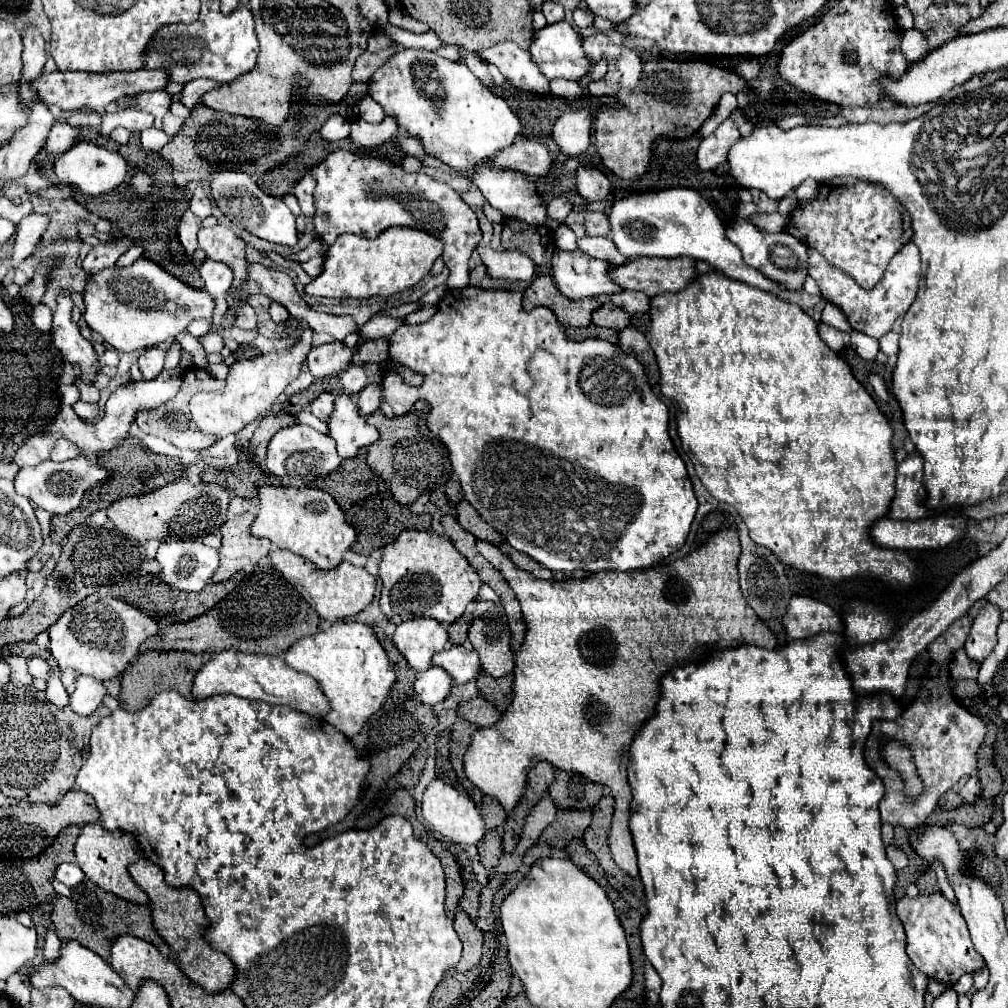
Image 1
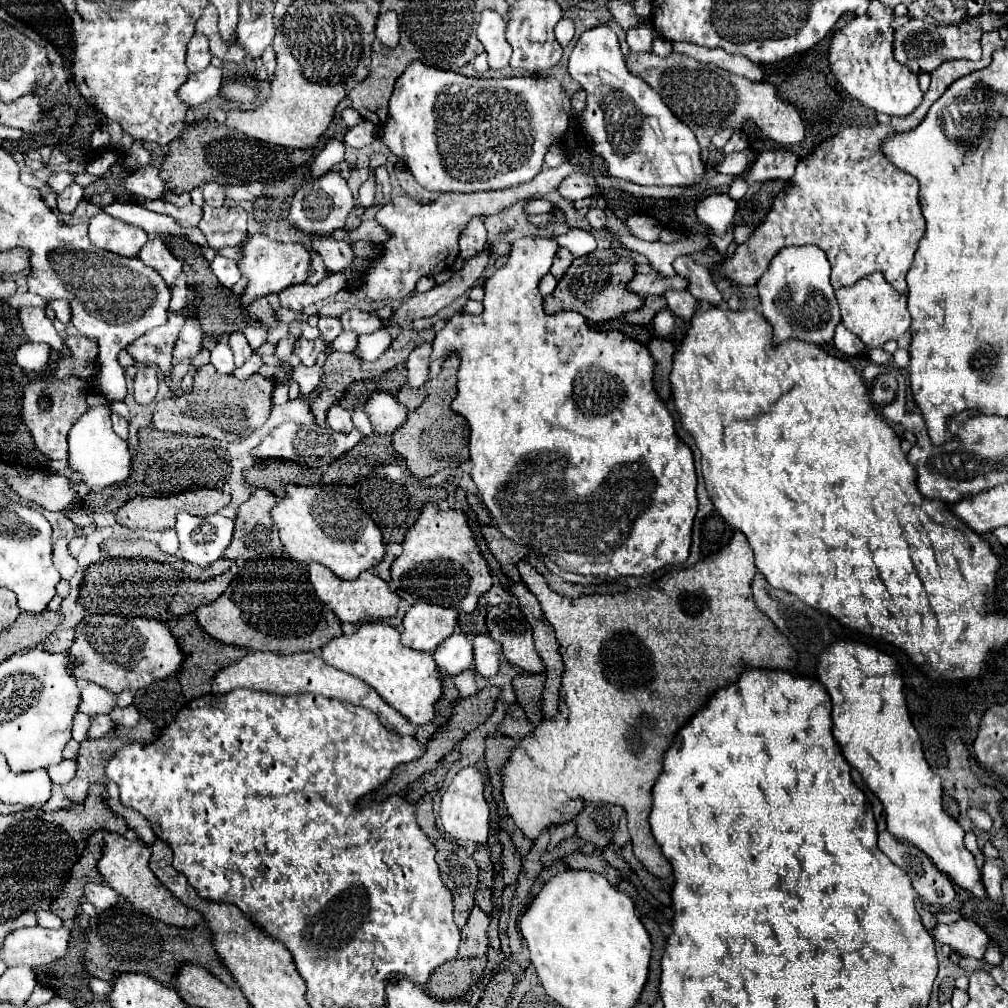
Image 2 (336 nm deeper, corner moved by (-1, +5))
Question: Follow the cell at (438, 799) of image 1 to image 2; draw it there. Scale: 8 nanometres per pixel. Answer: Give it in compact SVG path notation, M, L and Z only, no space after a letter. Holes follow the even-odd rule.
M474 766L462 768L452 778L452 784L442 796L440 822L444 832L456 840L468 840L468 842L488 840L488 802L484 800L484 780Z

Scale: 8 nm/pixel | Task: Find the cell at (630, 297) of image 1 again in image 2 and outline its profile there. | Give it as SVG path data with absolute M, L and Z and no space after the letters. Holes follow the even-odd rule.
M668 290L668 292L664 294L664 300L666 300L668 308L670 308L676 316L680 316L680 318L684 318L684 320L690 320L690 318L694 316L694 312L696 312L696 306L698 306L698 300L696 300L688 290L682 290L682 292L678 292L678 290Z

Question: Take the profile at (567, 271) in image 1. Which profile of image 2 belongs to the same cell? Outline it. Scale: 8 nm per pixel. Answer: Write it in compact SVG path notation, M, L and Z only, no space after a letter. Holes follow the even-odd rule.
M652 270L650 274L636 274L630 282L628 282L628 290L638 294L638 296L648 296L648 294L664 294L666 290L686 290L688 282L686 278L680 276L672 276L672 278L664 278L660 276L656 270Z

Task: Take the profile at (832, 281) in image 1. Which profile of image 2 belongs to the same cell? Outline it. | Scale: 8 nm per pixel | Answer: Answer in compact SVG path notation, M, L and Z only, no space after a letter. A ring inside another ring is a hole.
M874 272L862 280L858 280L850 288L836 290L836 298L840 304L842 324L854 332L868 348L880 348L888 340L898 340L910 328L910 314L906 310L906 294L890 286L884 274Z

